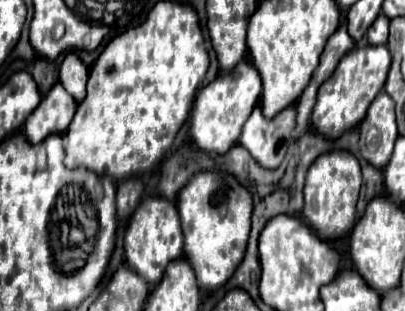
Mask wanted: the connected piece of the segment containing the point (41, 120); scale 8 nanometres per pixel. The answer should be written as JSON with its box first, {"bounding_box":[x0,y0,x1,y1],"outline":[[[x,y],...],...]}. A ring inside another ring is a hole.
{"bounding_box":[25,84,77,144],"outline":[[[55,84],[49,94],[41,100],[39,108],[31,112],[25,124],[25,136],[31,144],[41,142],[51,132],[63,134],[67,126],[73,120],[73,114],[77,110],[75,98],[63,88],[63,84]]]}

